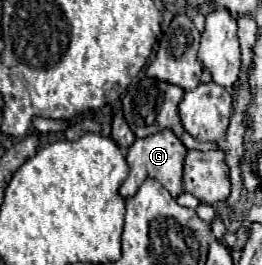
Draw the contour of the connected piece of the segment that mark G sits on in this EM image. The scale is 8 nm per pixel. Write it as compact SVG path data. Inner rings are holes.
M161 130L153 136L147 136L147 138L137 138L129 152L127 152L127 164L129 164L129 176L127 180L121 184L119 188L119 194L123 198L131 198L137 188L143 184L145 178L155 178L157 182L161 182L169 194L173 198L177 198L181 192L183 192L183 160L185 160L185 154L187 154L187 148L181 144L181 140L171 132L171 130Z

